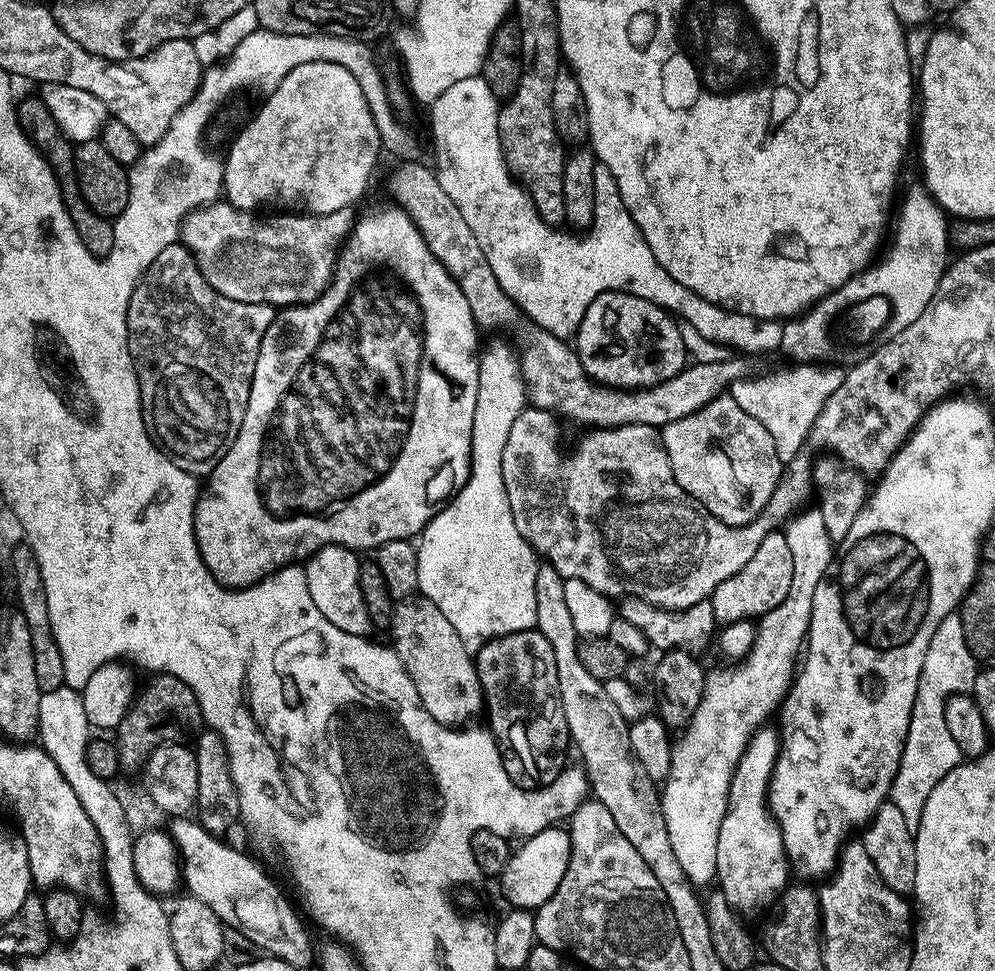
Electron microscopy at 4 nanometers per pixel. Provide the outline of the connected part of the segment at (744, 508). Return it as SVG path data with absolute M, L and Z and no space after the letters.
M731 394L714 398L702 410L694 414L686 414L686 418L678 418L678 422L670 422L662 430L662 447L666 453L666 462L672 468L672 477L714 518L726 522L732 528L750 523L757 514L770 502L774 490L780 481L782 462L774 450L774 438L770 438L766 426L758 422L751 414L746 414L738 402L734 402Z

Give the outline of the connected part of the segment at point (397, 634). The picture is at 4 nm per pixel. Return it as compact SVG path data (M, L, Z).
M409 598L397 603L396 613L390 629L391 647L396 649L402 666L406 666L406 674L410 674L410 682L414 682L414 690L418 690L418 698L422 698L422 706L440 724L460 726L471 716L481 715L485 707L484 692L480 689L480 679L476 673L476 661L473 653L468 652L465 637L461 629L454 627L452 620L446 618L436 604L431 604L426 598Z

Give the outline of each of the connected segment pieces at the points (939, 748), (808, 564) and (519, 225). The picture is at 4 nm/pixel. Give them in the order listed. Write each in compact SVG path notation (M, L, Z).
M958 614L942 618L938 630L934 630L934 638L930 638L930 646L926 646L926 658L918 678L918 694L910 714L910 730L906 734L898 774L894 774L890 793L891 804L898 806L912 833L918 830L922 806L930 790L934 790L934 786L938 786L938 782L942 782L942 778L962 762L958 742L954 742L950 730L946 730L946 702L951 696L971 693L977 671L977 658L970 654L970 646L966 646L962 618Z
M812 506L809 512L807 510L801 511L799 514L793 515L791 519L787 521L786 527L783 529L786 542L790 542L790 555L794 557L794 578L790 582L790 594L785 600L778 606L774 606L774 610L770 610L764 616L759 617L757 621L757 629L755 634L755 640L752 643L752 648L748 651L747 655L738 663L728 666L732 668L722 668L720 670L712 669L705 675L702 699L698 702L698 707L694 712L694 716L691 718L691 722L687 728L683 729L683 732L679 735L680 740L676 740L672 749L672 766L670 774L664 781L660 797L661 797L661 812L664 816L664 821L667 824L667 833L670 836L670 844L673 847L674 854L677 855L678 862L681 863L683 872L688 878L690 878L692 884L698 888L703 888L706 884L712 884L715 881L717 872L717 852L718 852L718 832L721 829L721 822L725 818L725 812L728 809L729 798L729 782L733 777L733 772L737 768L738 762L741 760L742 754L745 752L746 746L749 744L750 738L756 732L756 729L761 727L767 720L765 720L771 713L775 713L775 710L783 703L783 699L788 695L788 689L791 687L791 682L796 672L796 661L799 652L803 649L805 640L807 639L808 630L810 626L810 618L812 617L812 607L814 606L814 590L818 590L818 582L822 582L822 578L828 572L828 567L832 561L834 555L834 542L826 534L826 522L822 522L822 514L819 507Z
M479 75L462 78L462 82L454 82L450 90L442 90L442 94L438 94L438 98L427 112L428 120L432 123L432 144L436 147L435 167L438 169L442 190L450 194L462 218L466 218L466 226L474 230L482 254L490 270L494 270L494 278L498 278L502 290L511 300L516 301L517 309L523 315L525 312L543 331L552 332L561 338L572 338L580 329L582 318L590 302L594 302L594 298L598 298L603 292L630 292L657 304L681 321L688 320L689 326L702 339L713 340L716 344L725 344L726 347L732 348L728 350L735 350L740 354L753 354L752 352L775 353L779 349L784 329L781 321L755 320L753 316L720 308L717 304L706 302L698 294L686 290L682 282L666 274L658 258L654 258L654 250L650 250L650 246L645 244L642 230L636 228L630 210L626 210L622 202L616 180L607 170L597 171L596 174L593 227L583 234L577 234L572 230L563 232L563 227L547 224L538 214L528 191L513 176L508 163L504 161L504 147L498 134L500 109L501 105L494 90L483 75Z

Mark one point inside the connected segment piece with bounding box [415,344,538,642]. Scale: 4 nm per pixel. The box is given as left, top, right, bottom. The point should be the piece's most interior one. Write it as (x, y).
(472, 541)

